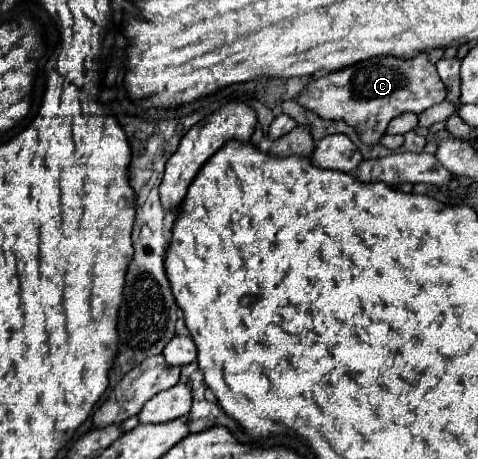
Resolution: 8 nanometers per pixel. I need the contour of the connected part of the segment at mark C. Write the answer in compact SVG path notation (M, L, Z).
M421 52L411 60L379 56L353 64L345 70L325 74L317 80L311 80L303 88L303 92L295 96L295 100L305 110L311 110L325 120L343 120L345 124L355 128L363 144L373 146L379 144L387 124L395 116L403 112L421 114L433 104L443 102L445 94L447 94L445 84L441 82L435 66L429 62L427 54Z

